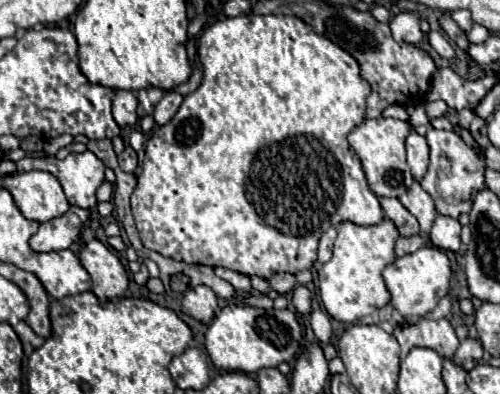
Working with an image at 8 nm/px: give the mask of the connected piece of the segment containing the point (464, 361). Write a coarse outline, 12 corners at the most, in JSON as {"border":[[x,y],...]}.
{"border":[[464,338],[454,354],[454,362],[464,370],[476,366],[484,356],[482,344]]}

